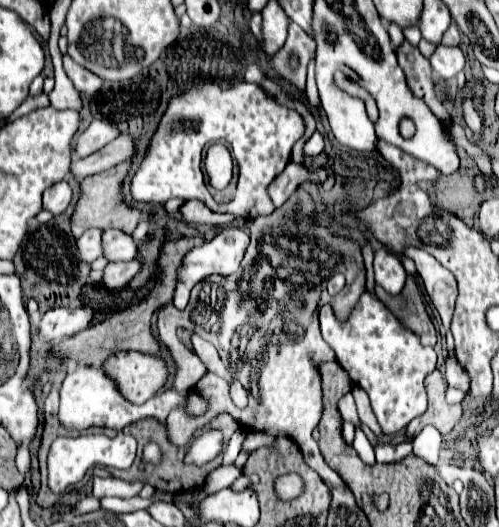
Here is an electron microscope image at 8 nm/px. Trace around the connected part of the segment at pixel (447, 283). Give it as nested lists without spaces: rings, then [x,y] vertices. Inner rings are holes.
[[[411,248],[411,250],[405,252],[405,256],[415,260],[415,266],[417,266],[419,276],[423,278],[425,290],[427,290],[433,306],[437,308],[437,312],[441,316],[441,322],[443,322],[443,326],[447,330],[447,350],[449,350],[449,354],[453,354],[453,336],[451,336],[449,324],[451,324],[455,298],[457,298],[457,280],[455,280],[455,276],[447,268],[443,268],[425,250]]]

